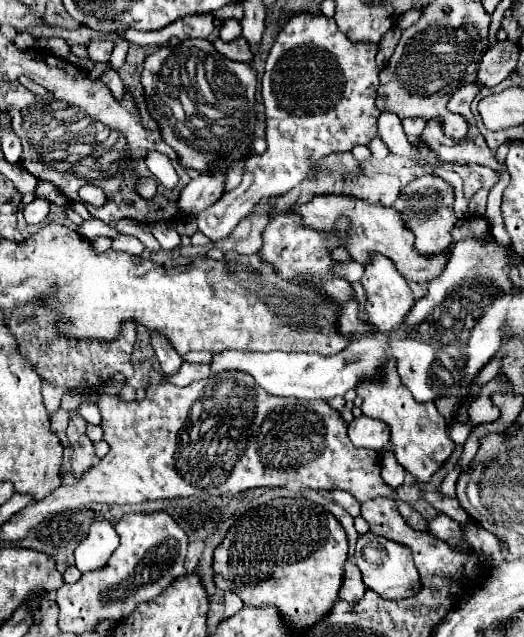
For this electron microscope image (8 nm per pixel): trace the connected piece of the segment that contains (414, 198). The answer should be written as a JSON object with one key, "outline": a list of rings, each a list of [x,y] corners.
{"outline":[[[436,175],[418,177],[400,191],[400,197],[394,203],[394,209],[402,215],[404,225],[414,233],[414,249],[420,255],[434,257],[452,247],[450,231],[458,221],[452,211],[452,203],[454,203],[454,189]]]}

